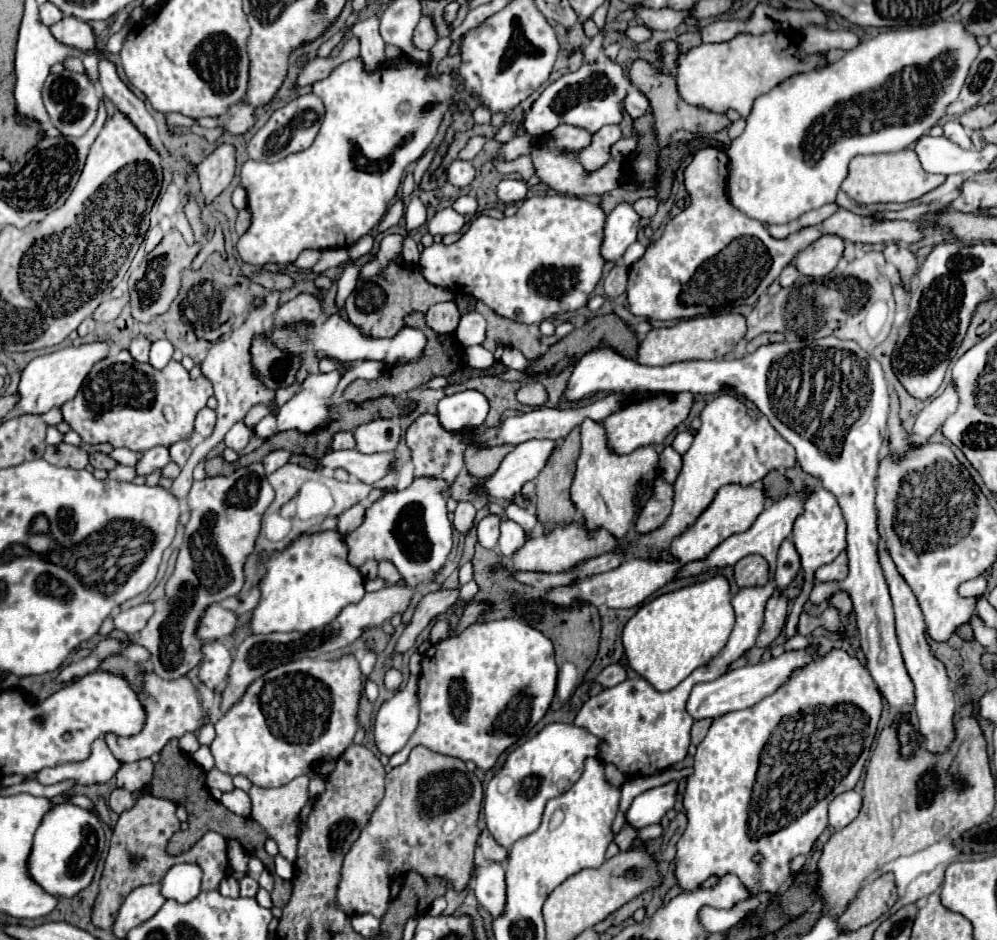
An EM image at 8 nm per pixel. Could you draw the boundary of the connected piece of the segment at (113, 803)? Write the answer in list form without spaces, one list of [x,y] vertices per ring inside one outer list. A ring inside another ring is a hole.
[[[116,788],[112,794],[110,794],[110,800],[108,800],[108,806],[116,812],[116,814],[122,814],[124,810],[130,810],[136,800],[140,798],[138,792],[130,792],[130,790],[124,790],[124,788]]]

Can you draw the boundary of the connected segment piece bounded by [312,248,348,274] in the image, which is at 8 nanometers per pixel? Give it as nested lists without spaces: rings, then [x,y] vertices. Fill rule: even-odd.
[[[332,248],[332,250],[324,250],[324,252],[322,252],[320,262],[318,262],[318,264],[312,268],[312,272],[314,272],[314,274],[322,274],[322,272],[326,272],[328,268],[340,266],[340,264],[344,264],[344,262],[348,262],[348,252],[346,252],[344,248]]]

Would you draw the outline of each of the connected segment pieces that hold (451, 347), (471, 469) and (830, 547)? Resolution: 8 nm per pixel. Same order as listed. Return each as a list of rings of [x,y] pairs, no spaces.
[[[410,314],[406,318],[406,326],[414,326],[414,328],[420,328],[424,330],[424,334],[428,336],[428,344],[426,344],[426,350],[424,350],[424,356],[416,362],[410,362],[410,364],[402,364],[402,366],[394,366],[392,370],[386,368],[382,372],[382,376],[378,380],[354,380],[352,384],[348,384],[348,388],[344,390],[344,400],[348,402],[366,402],[366,400],[372,400],[372,398],[380,398],[380,396],[400,396],[400,394],[406,394],[408,390],[414,390],[422,384],[426,384],[428,380],[432,380],[434,376],[448,376],[452,374],[458,364],[460,364],[460,350],[458,350],[458,342],[454,340],[454,336],[442,336],[442,334],[436,334],[434,330],[430,330],[424,322],[424,314]]]
[[[472,446],[464,450],[464,468],[470,476],[476,476],[478,480],[486,480],[490,478],[502,458],[512,450],[512,446],[494,446],[494,448],[480,448],[480,446]]]
[[[818,488],[818,490],[810,492],[810,496],[804,502],[804,512],[794,522],[792,542],[796,546],[796,552],[800,556],[800,562],[804,568],[805,583],[801,593],[794,600],[791,613],[787,617],[785,624],[786,640],[797,633],[800,614],[804,611],[804,605],[814,587],[814,570],[824,566],[824,564],[830,564],[842,550],[846,550],[846,522],[844,522],[840,506],[836,502],[836,496],[832,492],[828,492],[826,488]]]

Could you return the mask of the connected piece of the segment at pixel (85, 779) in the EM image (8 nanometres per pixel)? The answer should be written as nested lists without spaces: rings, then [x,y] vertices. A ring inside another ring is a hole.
[[[96,738],[90,756],[82,762],[68,762],[52,768],[44,768],[36,774],[40,784],[58,784],[62,780],[76,780],[76,784],[104,784],[120,768],[120,762],[112,756],[104,738]]]

